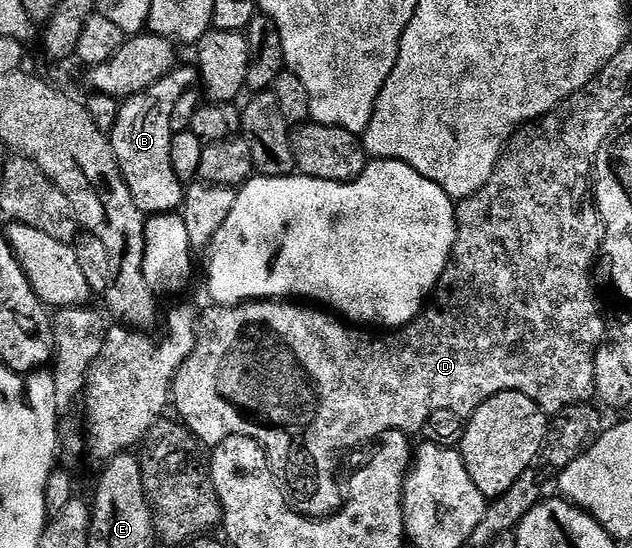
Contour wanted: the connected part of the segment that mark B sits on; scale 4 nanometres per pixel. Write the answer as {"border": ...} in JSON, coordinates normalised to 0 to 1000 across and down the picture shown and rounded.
{"border":[[[278,141],[252,144],[236,166],[226,166],[223,173],[209,175],[215,188],[204,181],[195,182],[187,199],[195,203],[196,210],[182,204],[180,217],[190,223],[190,232],[180,224],[176,226],[174,252],[180,279],[190,276],[190,288],[185,290],[190,303],[193,323],[212,359],[212,374],[228,387],[229,394],[261,392],[266,387],[283,387],[291,374],[293,336],[285,332],[285,325],[275,316],[275,301],[269,294],[269,272],[272,270],[272,248],[275,230],[272,232],[272,201],[278,195],[278,172],[285,166],[285,151]]]}

